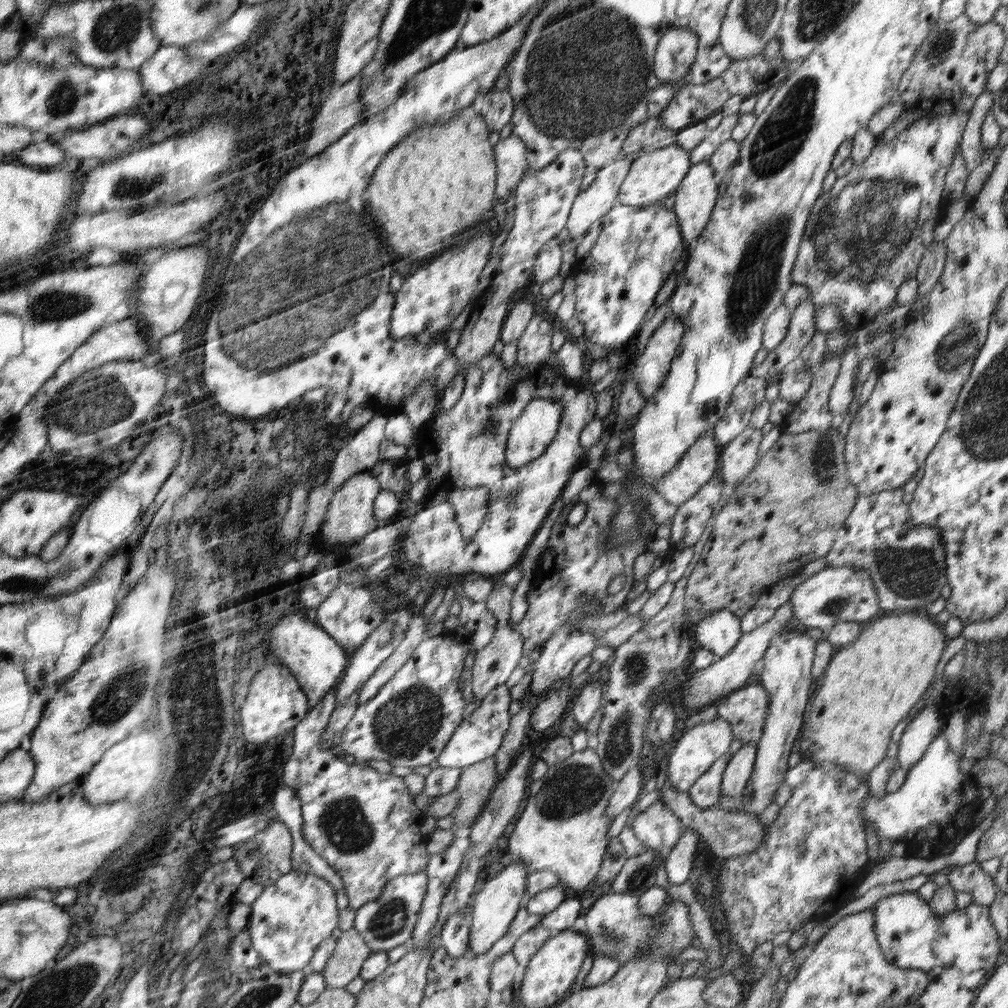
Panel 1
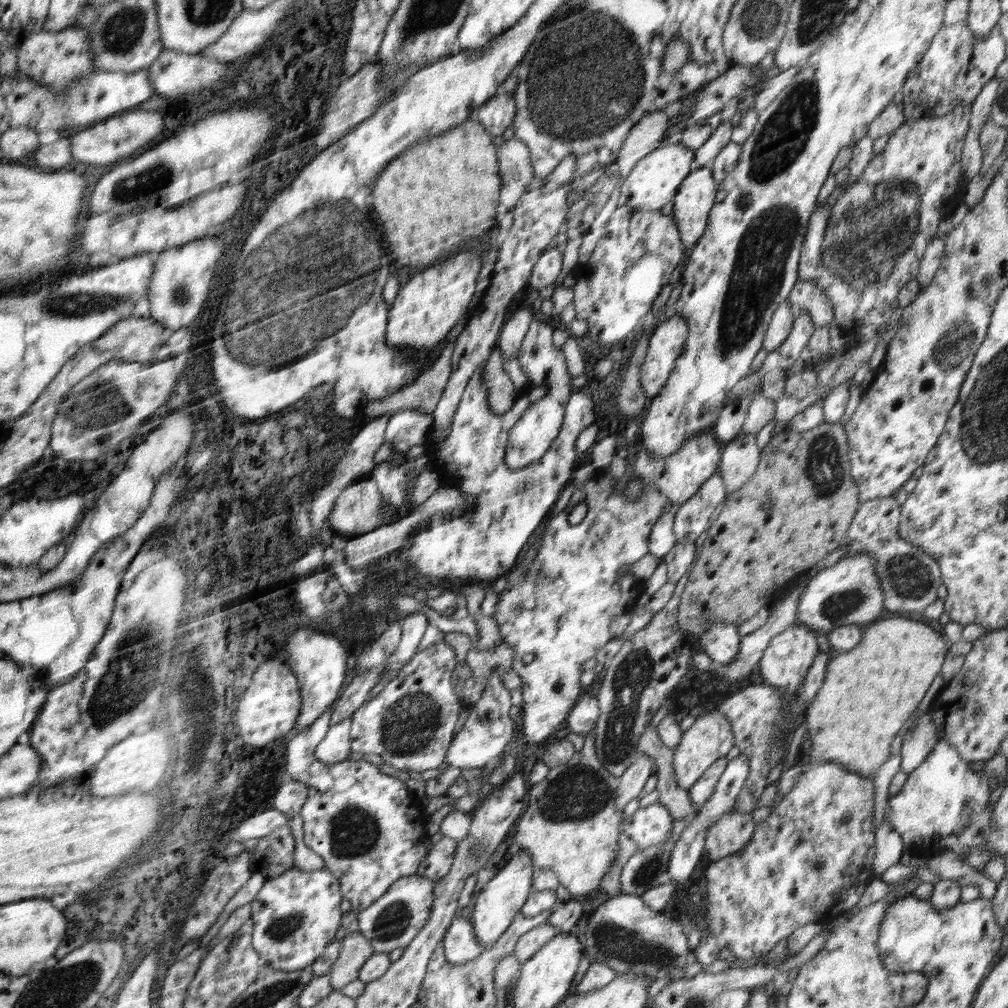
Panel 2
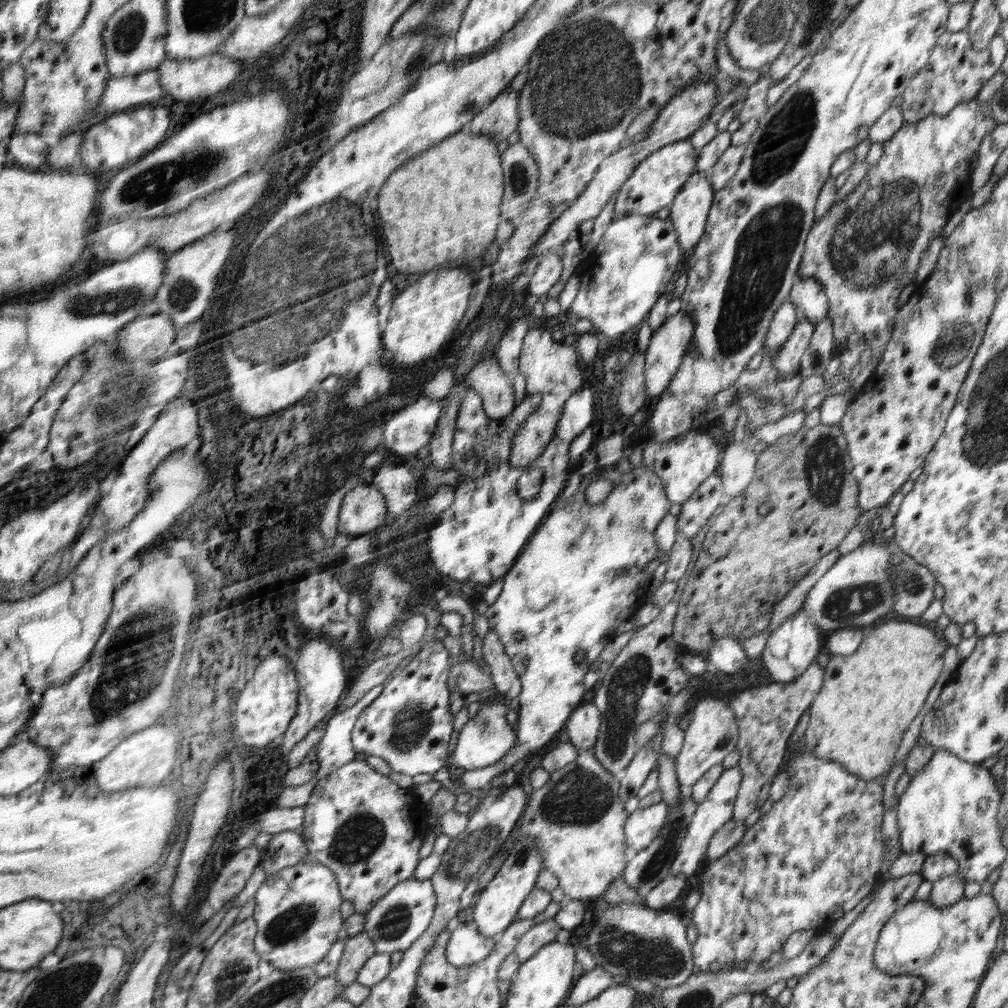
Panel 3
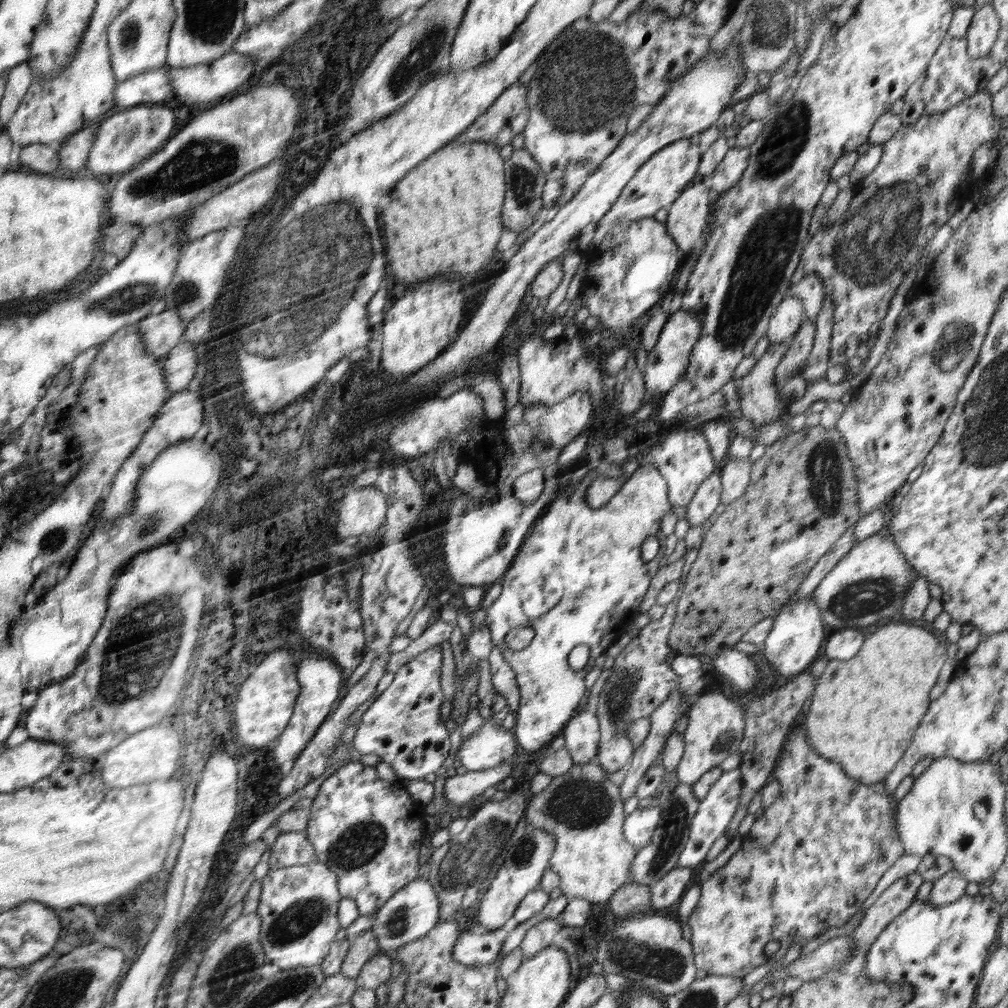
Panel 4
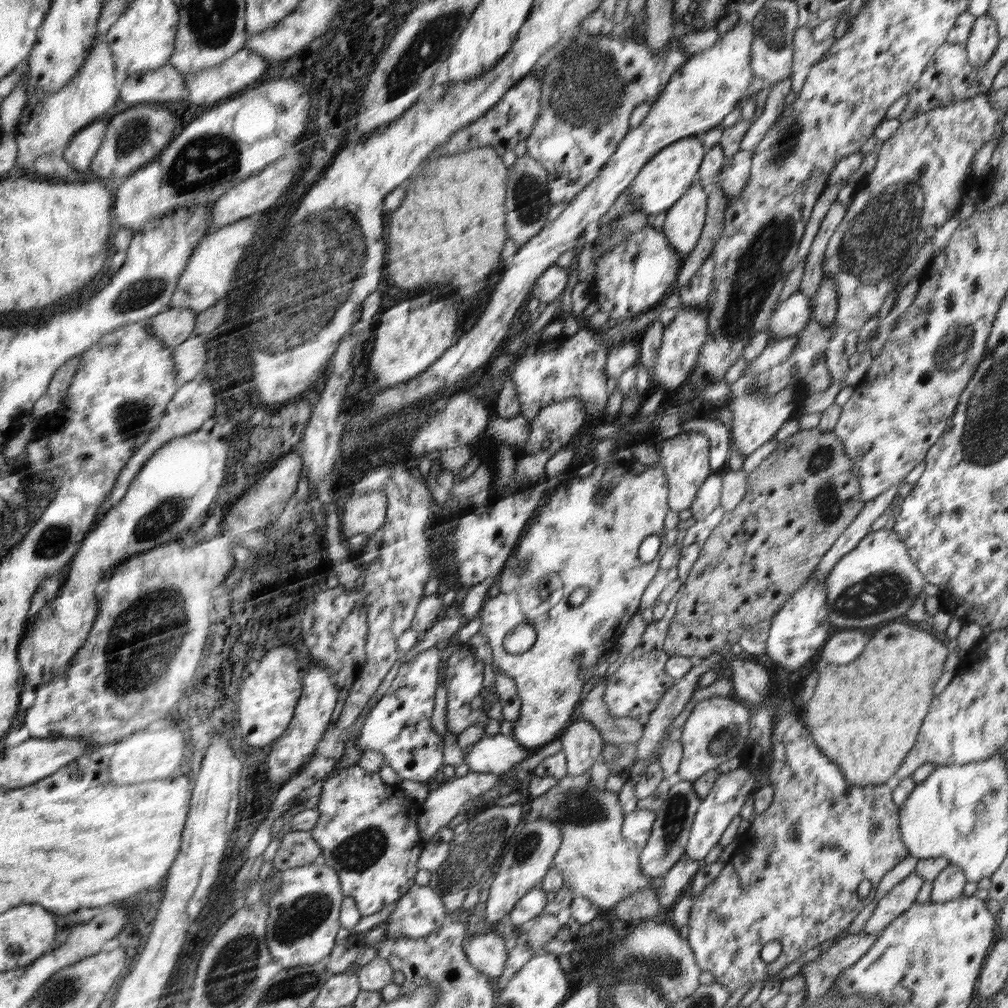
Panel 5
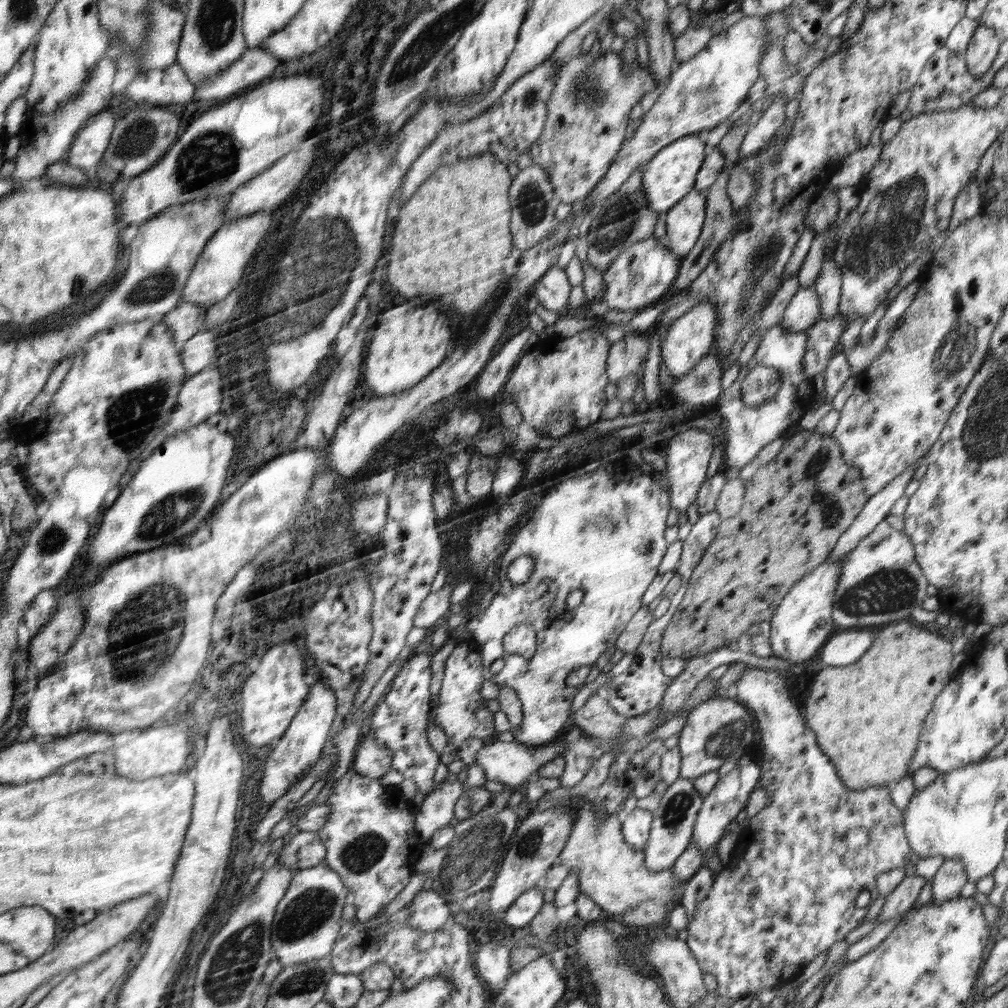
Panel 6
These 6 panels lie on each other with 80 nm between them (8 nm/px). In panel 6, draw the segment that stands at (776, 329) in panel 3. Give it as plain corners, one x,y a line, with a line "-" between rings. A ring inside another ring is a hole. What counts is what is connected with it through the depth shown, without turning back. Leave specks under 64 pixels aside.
813,287
798,289
790,299
780,325
790,332
802,332
819,320
820,306

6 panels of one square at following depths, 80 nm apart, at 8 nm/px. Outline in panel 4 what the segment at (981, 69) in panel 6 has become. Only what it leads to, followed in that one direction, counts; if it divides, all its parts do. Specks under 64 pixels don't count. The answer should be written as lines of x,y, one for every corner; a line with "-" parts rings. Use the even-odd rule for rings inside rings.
991,2
976,9
965,35
968,57
986,57
992,51
1000,30
1000,18

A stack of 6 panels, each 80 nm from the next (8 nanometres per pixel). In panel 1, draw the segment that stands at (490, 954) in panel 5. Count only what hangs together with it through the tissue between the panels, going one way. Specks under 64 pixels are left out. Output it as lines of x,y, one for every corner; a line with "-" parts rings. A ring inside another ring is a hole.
453,911
447,923
441,930
439,938
442,946
452,958
469,956
469,941
471,940
471,927
462,911

